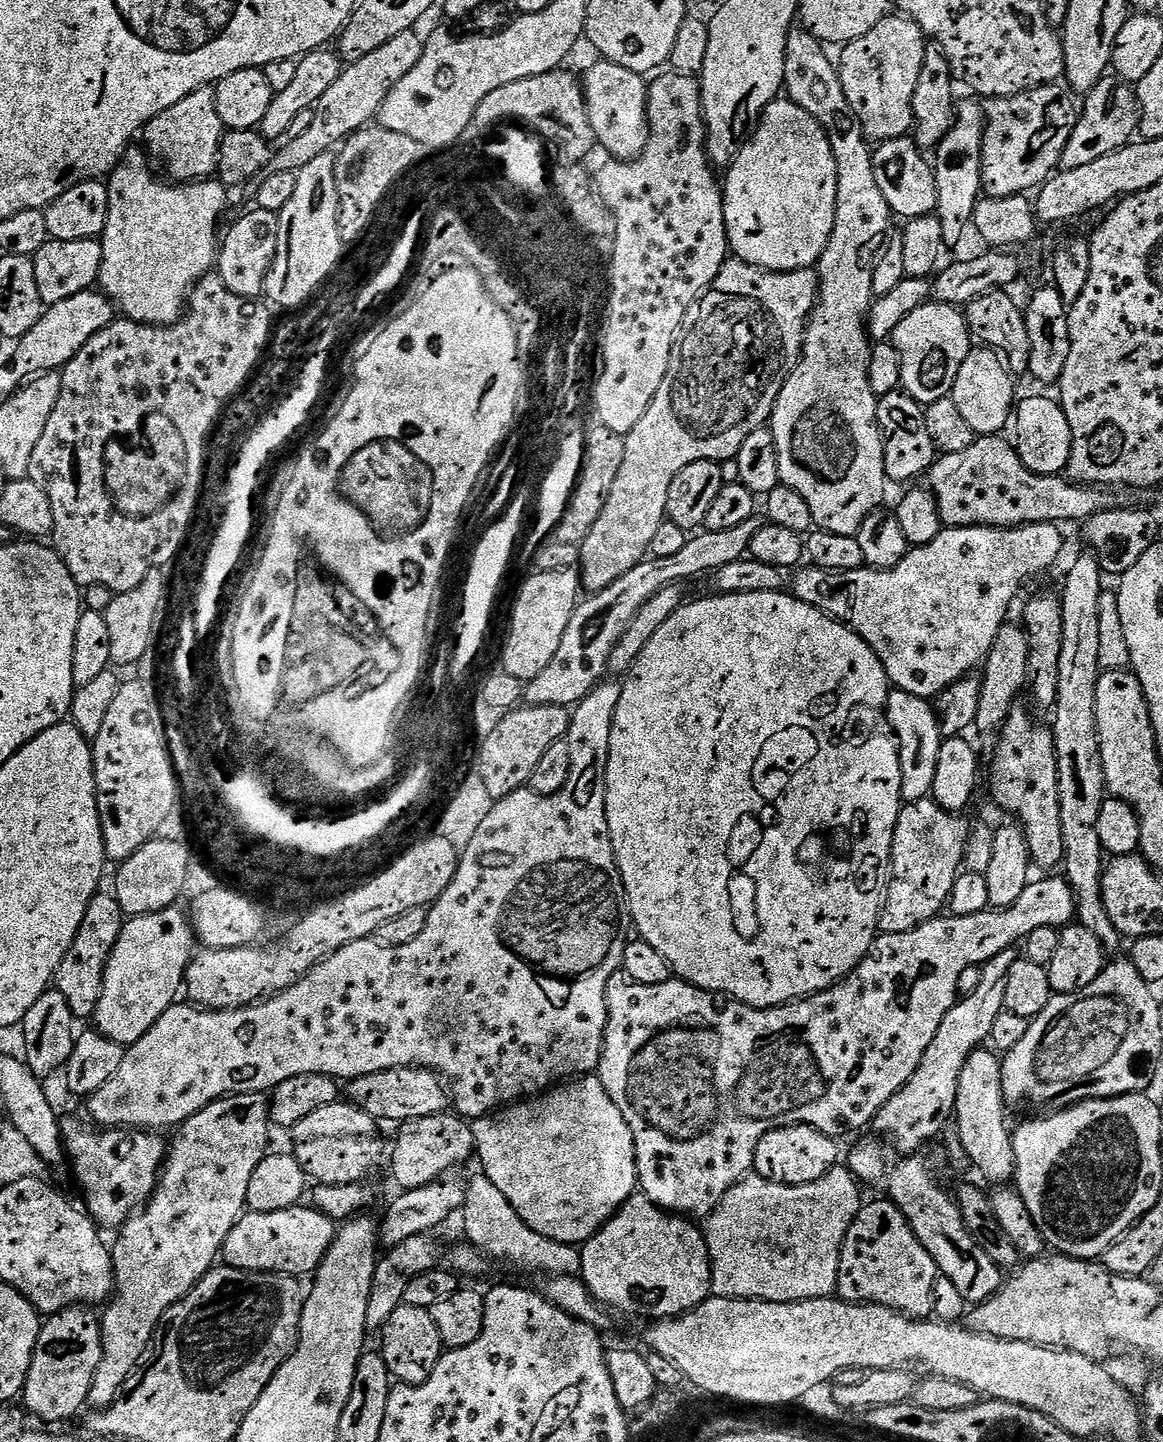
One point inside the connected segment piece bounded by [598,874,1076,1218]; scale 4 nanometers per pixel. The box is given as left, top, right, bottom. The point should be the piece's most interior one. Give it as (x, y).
(700, 1077)

